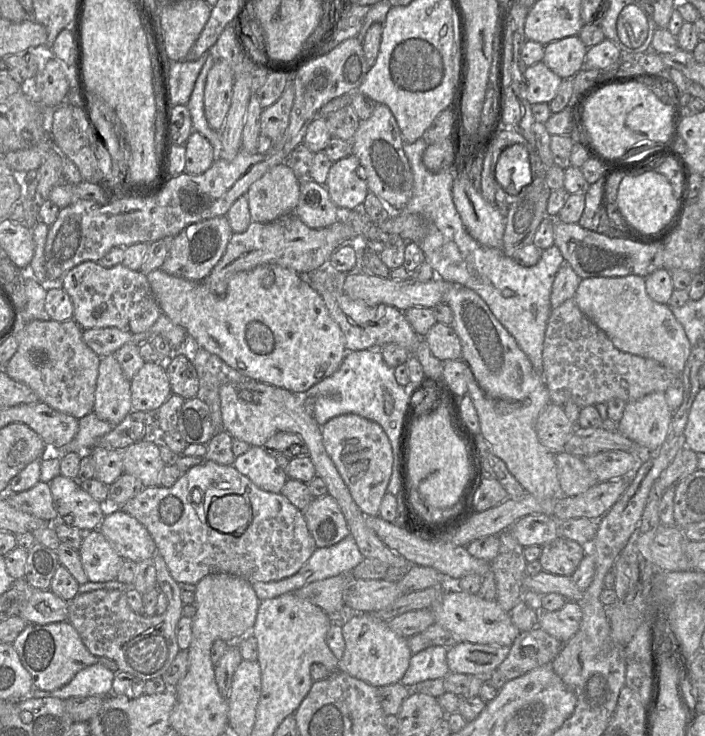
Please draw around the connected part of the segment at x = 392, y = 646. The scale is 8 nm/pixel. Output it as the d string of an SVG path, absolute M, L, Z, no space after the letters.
M350 613L340 622L345 651L339 660L338 670L377 688L400 683L412 656L408 638L392 631L387 621L369 613Z

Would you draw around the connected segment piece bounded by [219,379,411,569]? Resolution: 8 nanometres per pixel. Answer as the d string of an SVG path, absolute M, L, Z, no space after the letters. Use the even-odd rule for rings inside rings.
M249 379L243 382L226 383L219 389L222 413L222 428L234 439L247 442L250 446L264 446L268 439L279 431L298 434L306 443L316 475L325 482L328 494L338 503L360 553L364 558L377 559L389 567L409 568L411 564L401 555L388 548L368 526L367 517L353 500L349 489L341 478L332 459L327 453L322 439L322 428L313 415L303 406L303 396L285 388Z

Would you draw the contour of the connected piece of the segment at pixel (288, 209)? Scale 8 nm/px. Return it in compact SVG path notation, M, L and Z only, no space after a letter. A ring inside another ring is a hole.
M281 163L251 184L247 193L251 220L272 222L294 213L300 196L299 179L293 170Z

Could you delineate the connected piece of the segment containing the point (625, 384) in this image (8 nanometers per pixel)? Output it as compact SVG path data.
M571 298L551 310L543 345L542 375L550 402L564 406L566 402L573 401L583 408L607 403L613 398L631 402L653 392L665 392L681 374L655 360L617 349Z

